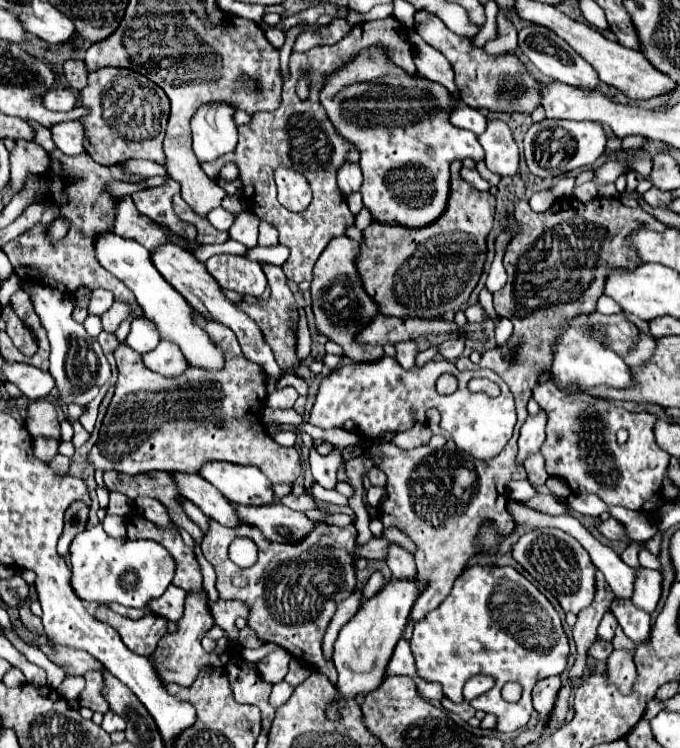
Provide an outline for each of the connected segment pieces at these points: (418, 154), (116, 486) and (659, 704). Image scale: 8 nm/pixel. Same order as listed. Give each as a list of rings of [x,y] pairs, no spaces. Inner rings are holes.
[[[370,48],[354,62],[346,64],[346,68],[328,76],[320,100],[336,130],[360,150],[360,168],[364,174],[360,192],[364,208],[370,210],[372,220],[378,224],[396,224],[404,228],[424,228],[432,224],[446,210],[450,196],[450,162],[464,158],[478,162],[484,158],[474,132],[454,128],[450,120],[446,120],[450,100],[456,98],[444,86],[426,80],[424,76],[406,76],[406,72],[394,68],[394,64],[386,60],[384,50],[380,48]]]
[[[104,472],[104,484],[110,492],[120,492],[128,496],[130,500],[136,500],[138,496],[150,496],[160,500],[168,516],[174,524],[184,528],[194,540],[202,540],[202,530],[184,514],[182,508],[182,494],[178,492],[178,486],[174,484],[174,476],[168,472],[148,472],[146,476],[126,476],[122,472]]]
[[[654,698],[654,700],[650,700],[650,704],[646,706],[646,710],[644,710],[644,720],[652,720],[660,710],[664,710],[664,700],[662,698]]]

